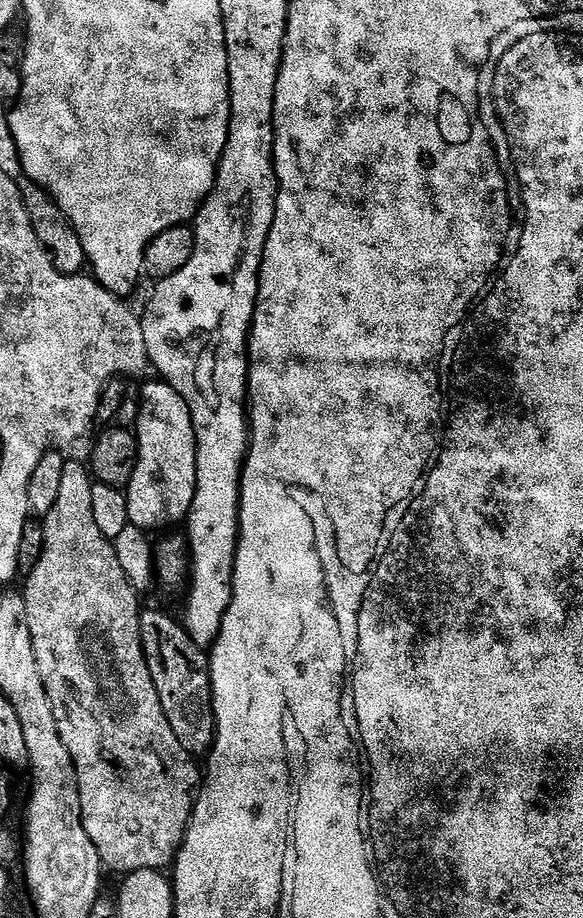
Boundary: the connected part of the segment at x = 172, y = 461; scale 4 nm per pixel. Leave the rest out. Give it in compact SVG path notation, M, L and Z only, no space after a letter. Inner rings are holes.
M159 378L153 380L153 384L146 385L144 393L139 393L138 396L140 413L134 431L140 447L140 457L134 470L134 478L126 489L129 525L141 530L168 528L179 520L180 523L187 521L188 511L192 508L196 493L196 431L190 418L190 406L186 406L182 394L178 394L174 386L164 383Z

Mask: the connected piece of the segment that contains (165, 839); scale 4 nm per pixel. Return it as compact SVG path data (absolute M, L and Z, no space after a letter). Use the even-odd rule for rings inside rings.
M71 458L65 459L62 483L58 489L58 499L54 501L54 510L50 510L42 520L44 525L42 558L38 562L38 566L34 566L34 570L27 573L28 585L22 588L22 595L28 611L34 654L38 658L38 674L42 674L42 682L46 686L46 694L50 698L50 706L54 710L54 718L58 722L58 734L62 734L62 742L66 742L66 750L70 750L70 758L76 767L82 822L86 826L86 834L90 834L90 842L94 842L94 850L98 850L101 865L107 871L109 868L112 872L120 872L119 874L150 870L151 868L164 870L175 861L188 824L192 821L192 811L202 783L202 772L201 769L196 769L197 761L192 753L185 750L182 742L178 742L178 734L174 734L174 730L166 718L162 698L158 698L158 690L154 686L154 678L150 674L150 666L144 656L144 647L140 637L141 597L126 578L122 565L118 562L115 543L107 540L102 534L102 530L98 530L98 526L94 522L93 483L94 477L87 463L79 464L78 461L71 460Z

